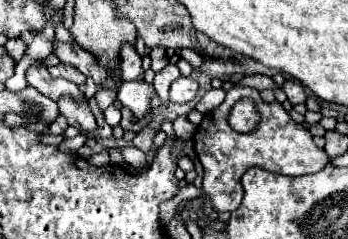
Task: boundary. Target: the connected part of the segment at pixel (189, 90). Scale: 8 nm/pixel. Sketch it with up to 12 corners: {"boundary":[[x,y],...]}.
{"boundary":[[179,76],[171,84],[173,102],[195,98],[199,84],[191,76]]}

